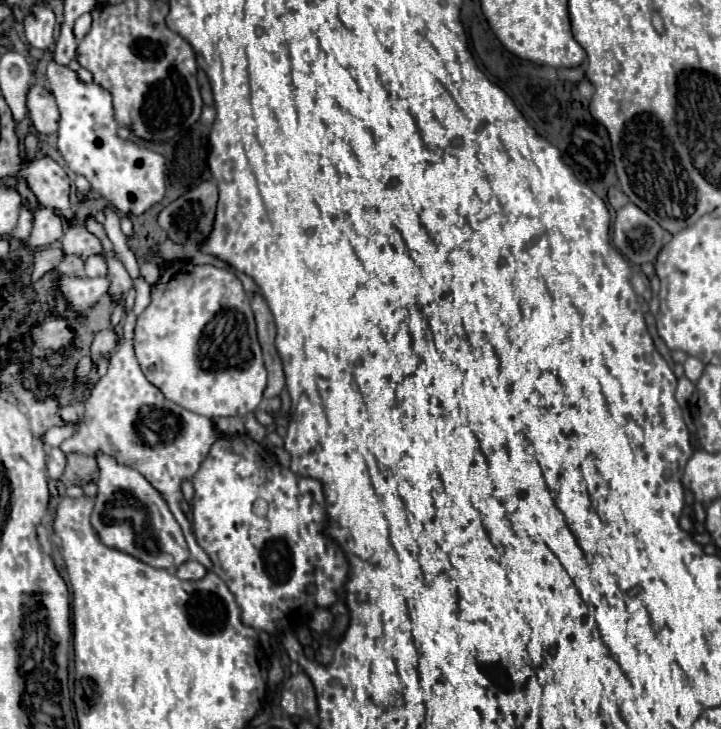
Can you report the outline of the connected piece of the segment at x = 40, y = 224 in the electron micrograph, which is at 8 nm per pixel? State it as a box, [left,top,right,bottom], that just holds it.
[28,204,64,246]

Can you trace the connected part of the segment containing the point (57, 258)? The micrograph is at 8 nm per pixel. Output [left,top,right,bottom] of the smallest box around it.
[32,246,64,280]

